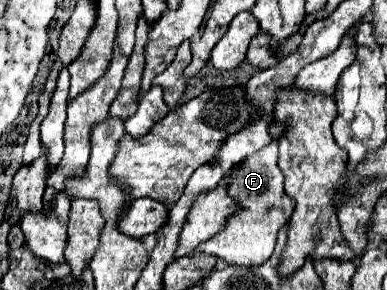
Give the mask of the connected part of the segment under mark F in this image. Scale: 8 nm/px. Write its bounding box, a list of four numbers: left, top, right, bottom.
[201,140,295,266]

